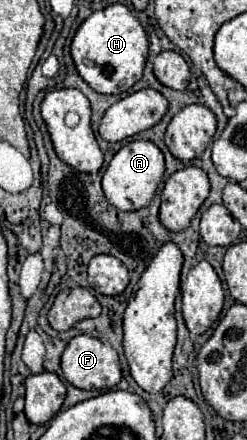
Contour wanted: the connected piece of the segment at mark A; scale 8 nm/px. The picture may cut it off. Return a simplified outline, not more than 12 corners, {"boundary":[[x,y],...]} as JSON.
{"boundary":[[148,140],[122,146],[102,190],[122,210],[150,204],[164,156]]}

